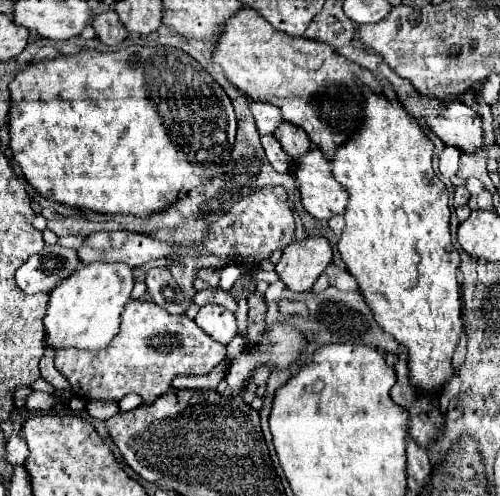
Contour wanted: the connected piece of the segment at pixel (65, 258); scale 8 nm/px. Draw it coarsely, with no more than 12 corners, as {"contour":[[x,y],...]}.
{"contour":[[44,246],[16,270],[26,294],[50,292],[80,266],[70,248]]}

